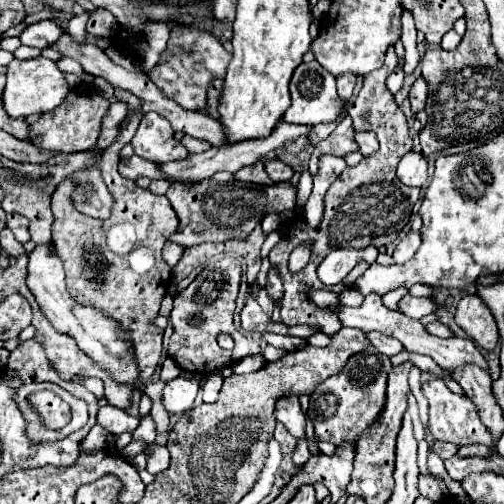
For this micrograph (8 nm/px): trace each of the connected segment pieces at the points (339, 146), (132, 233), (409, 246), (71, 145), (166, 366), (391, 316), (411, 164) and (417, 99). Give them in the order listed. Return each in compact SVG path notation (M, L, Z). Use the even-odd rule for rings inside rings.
M347 115L347 117L341 121L341 125L345 125L345 127L339 127L339 125L337 125L335 131L333 131L327 139L319 141L319 143L314 146L308 169L311 175L315 175L318 171L319 155L333 153L333 155L337 155L337 157L345 157L347 153L353 153L353 151L359 149L357 141L355 141L355 131L351 129L351 117ZM347 147L349 147L349 151L345 151Z
M117 88L114 89L114 96L117 101L127 103L129 115L125 123L119 123L119 135L115 143L103 151L101 159L103 181L115 201L111 217L105 221L95 221L91 217L81 217L81 213L75 213L71 205L73 181L65 179L55 189L51 199L51 211L55 213L53 245L57 249L57 257L63 261L65 283L75 301L81 305L95 305L105 313L111 313L111 317L115 317L115 321L119 321L119 325L131 333L135 341L135 361L145 383L159 365L163 341L163 331L149 321L157 317L159 303L171 285L171 267L163 261L161 249L167 237L175 233L179 221L165 195L157 197L149 189L141 189L133 181L119 175L119 151L131 141L133 129L139 125L143 111L141 101L137 97L131 97L131 93Z
M409 231L401 241L399 245L395 247L395 253L393 253L393 259L395 263L403 263L403 261L409 261L415 251L419 249L421 245L421 231Z
M85 83L75 87L63 105L55 109L55 113L45 113L33 125L29 125L29 141L41 151L55 151L55 153L77 153L87 151L97 143L101 119L109 109L109 101L101 97L95 85Z
M168 357L161 366L161 374L160 374L160 380L163 382L168 382L176 377L178 377L181 373L182 369L171 359Z
M369 293L365 297L365 303L357 309L353 307L339 307L335 309L333 313L337 313L337 317L341 319L343 327L355 327L355 329L361 329L361 331L379 331L383 335L389 335L389 337L395 337L401 341L401 345L407 349L407 351L415 351L415 353L421 353L421 355L427 355L431 357L441 369L451 369L451 365L463 365L463 361L475 361L475 365L483 365L483 369L487 369L487 361L483 359L483 355L479 353L479 349L475 347L475 343L471 339L465 339L465 337L447 337L447 339L439 339L435 335L429 335L425 331L425 327L407 317L405 313L399 313L399 311L391 311L383 305L381 301L381 295L377 293Z
M407 153L399 165L397 165L397 171L395 171L397 179L407 185L407 187L421 187L427 179L427 163L423 159L421 153Z
M419 77L409 93L409 101L411 101L411 111L413 115L417 115L421 109L425 109L425 101L427 101L427 83L423 83L423 79Z

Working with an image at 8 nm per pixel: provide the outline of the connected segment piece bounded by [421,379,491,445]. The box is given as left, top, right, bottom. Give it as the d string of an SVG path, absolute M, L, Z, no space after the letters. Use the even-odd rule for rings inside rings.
M439 379L425 383L421 389L423 389L425 397L429 399L429 429L431 429L431 435L435 439L449 441L449 443L455 443L455 445L473 445L473 443L489 445L491 443L491 435L487 433L487 429L483 429L478 410L469 401L469 397L455 395Z

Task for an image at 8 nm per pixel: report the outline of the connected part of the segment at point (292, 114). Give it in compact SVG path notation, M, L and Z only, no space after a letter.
M317 61L301 63L291 77L291 107L285 111L283 121L295 125L319 125L319 123L335 123L339 115L345 111L347 101L337 95L335 77L325 71Z

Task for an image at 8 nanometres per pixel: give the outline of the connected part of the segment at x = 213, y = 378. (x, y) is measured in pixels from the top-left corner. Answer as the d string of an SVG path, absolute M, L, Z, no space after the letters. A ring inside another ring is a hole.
M209 375L205 385L203 385L203 403L213 403L219 395L219 389L221 389L221 383L223 383L223 377L221 375Z

